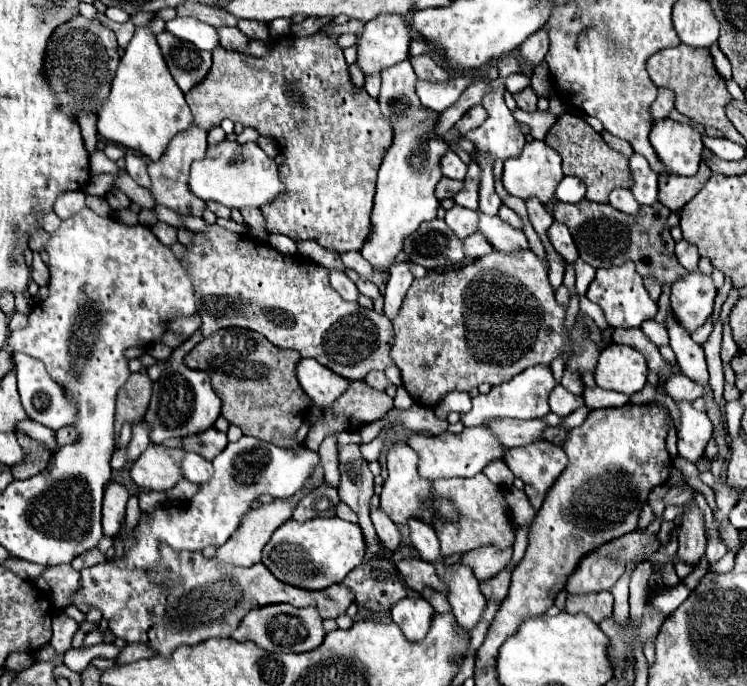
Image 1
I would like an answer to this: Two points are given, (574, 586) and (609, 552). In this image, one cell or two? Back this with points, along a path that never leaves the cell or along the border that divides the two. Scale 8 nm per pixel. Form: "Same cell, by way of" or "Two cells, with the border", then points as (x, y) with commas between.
Same cell, by way of (585, 567)

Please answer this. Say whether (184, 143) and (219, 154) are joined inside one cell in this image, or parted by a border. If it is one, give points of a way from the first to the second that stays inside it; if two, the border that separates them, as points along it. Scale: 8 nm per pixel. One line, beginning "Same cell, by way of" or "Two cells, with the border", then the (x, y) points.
Two cells, with the border (205, 202), (197, 195), (194, 195), (194, 192), (190, 189), (189, 176), (193, 162), (205, 158), (207, 146)

